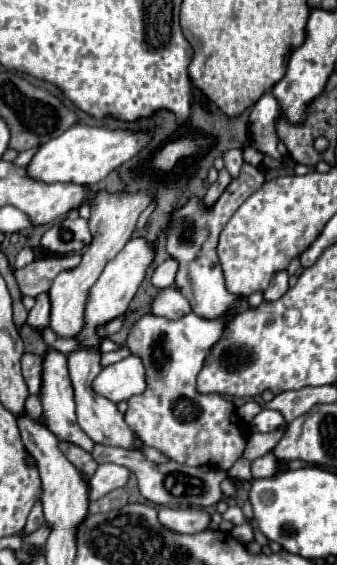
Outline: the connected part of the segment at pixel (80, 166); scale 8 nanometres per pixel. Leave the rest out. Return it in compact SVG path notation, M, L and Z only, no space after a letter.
M71 126L61 136L43 144L31 162L27 164L27 176L37 182L55 184L55 182L73 182L81 186L91 186L103 180L117 166L133 158L147 142L149 134L133 134L127 130L107 130L99 126Z

